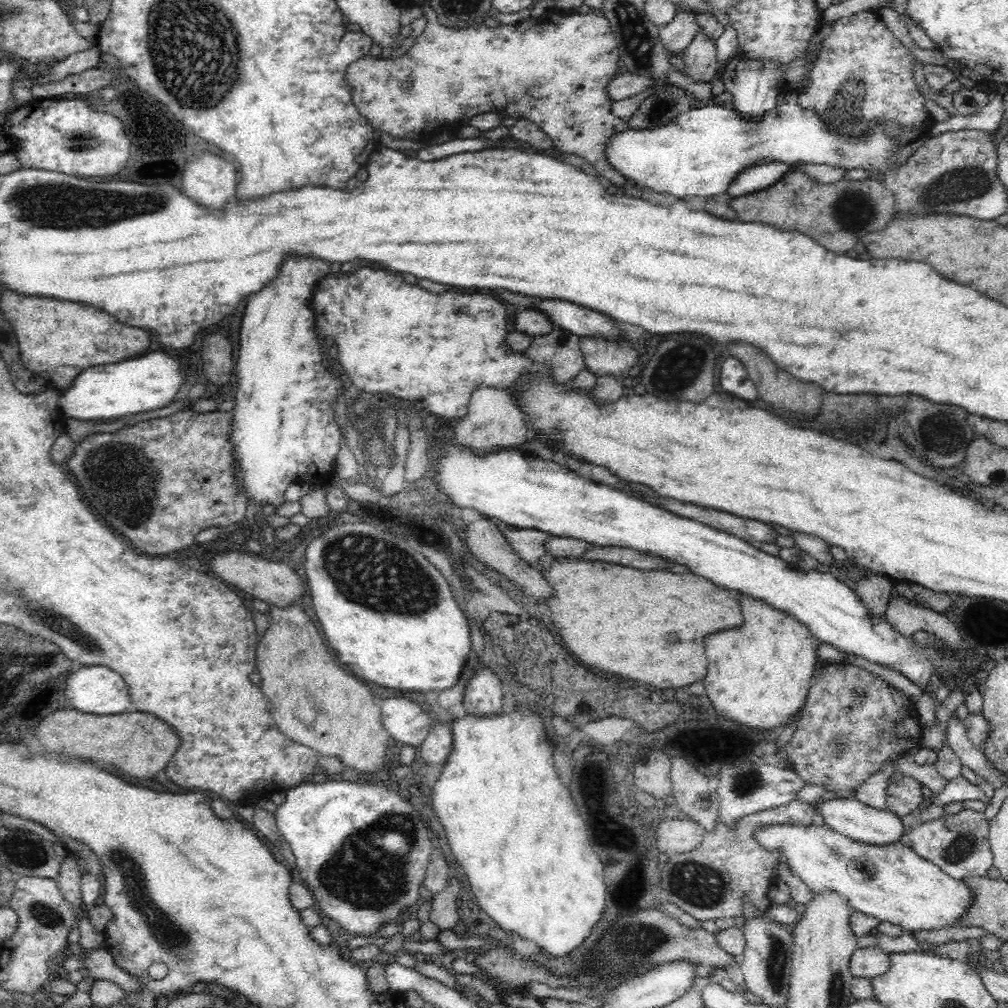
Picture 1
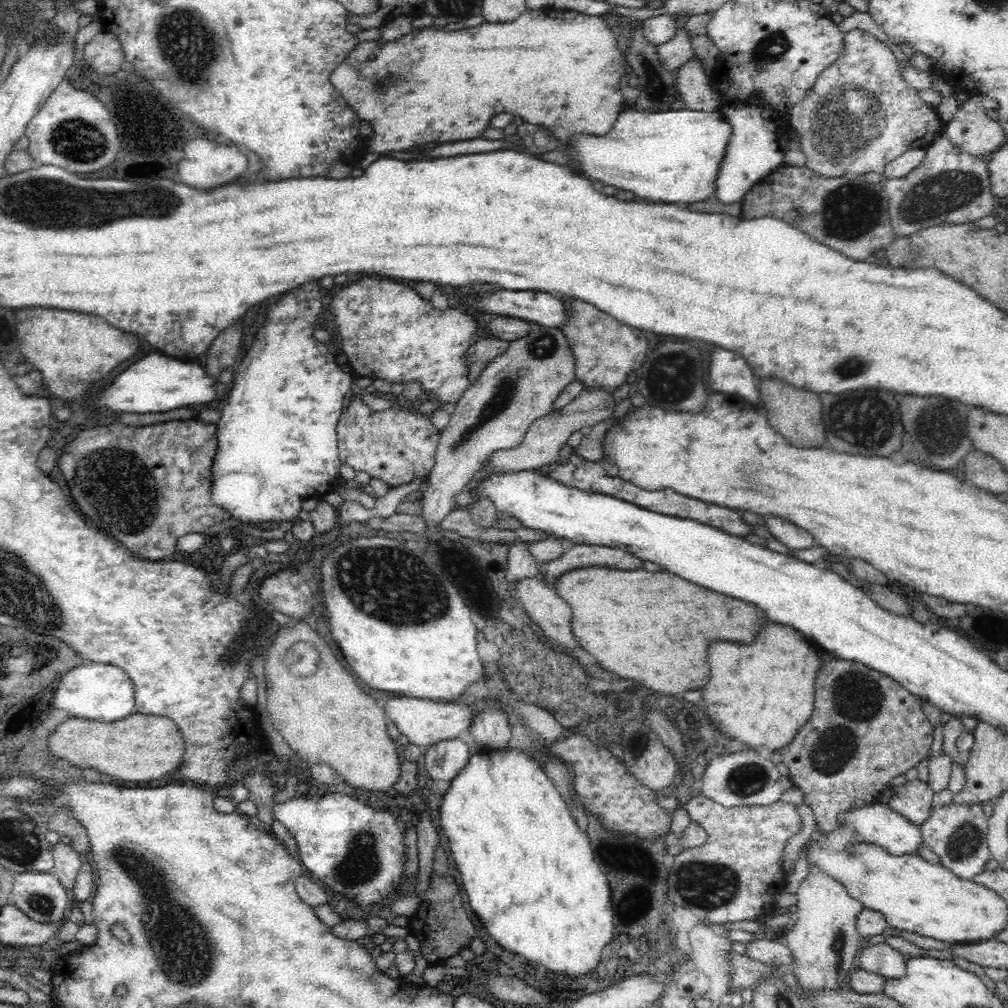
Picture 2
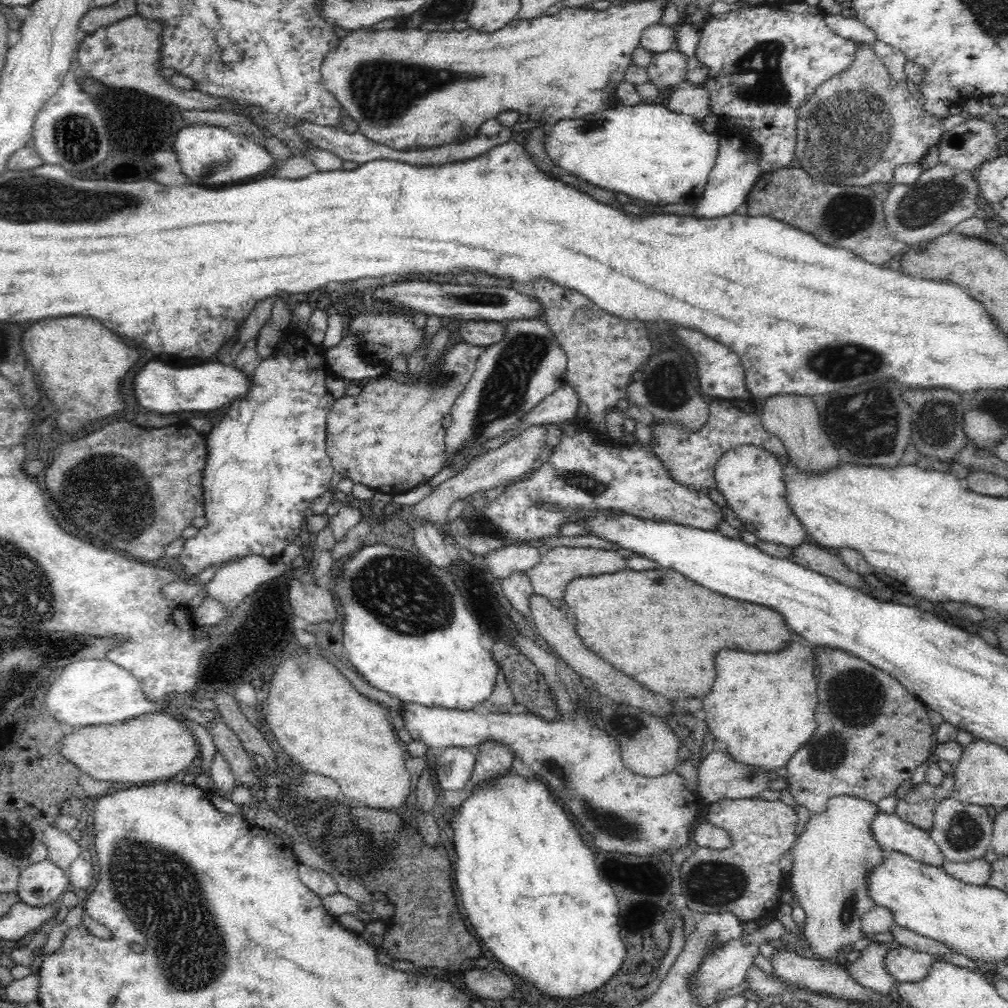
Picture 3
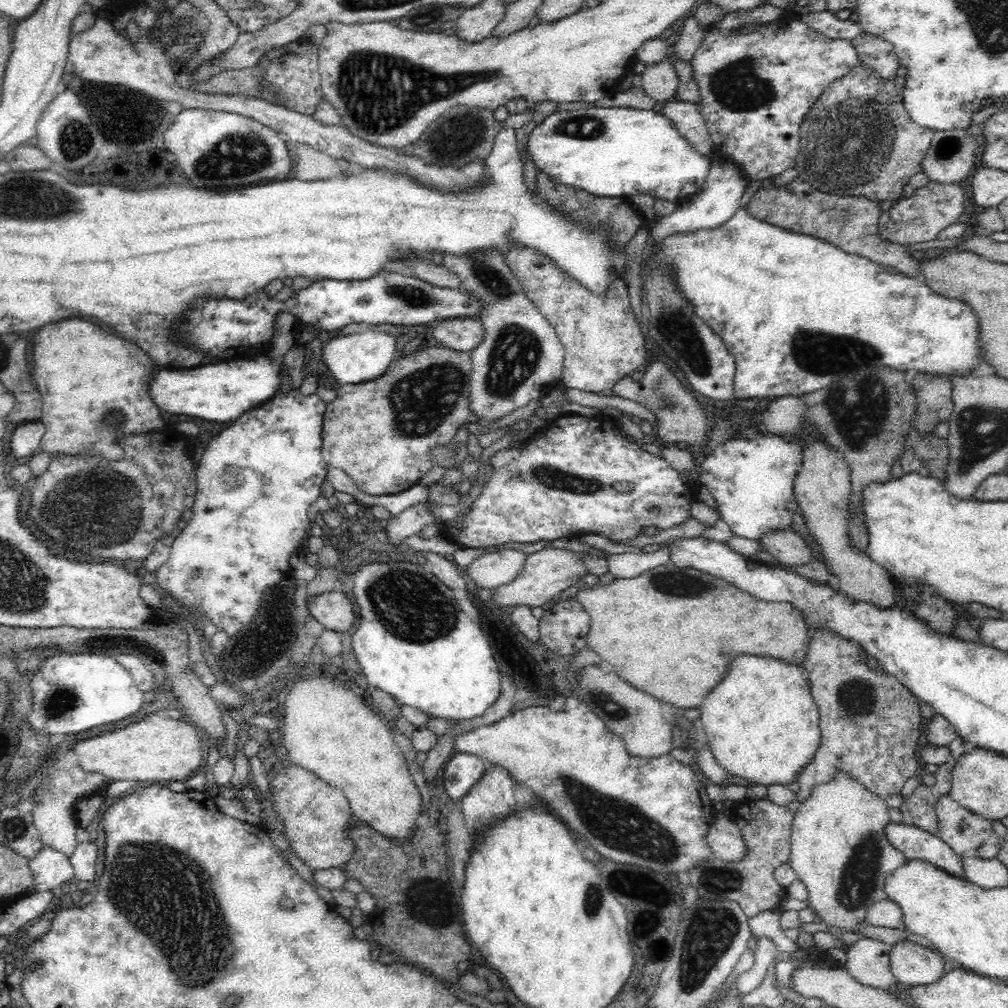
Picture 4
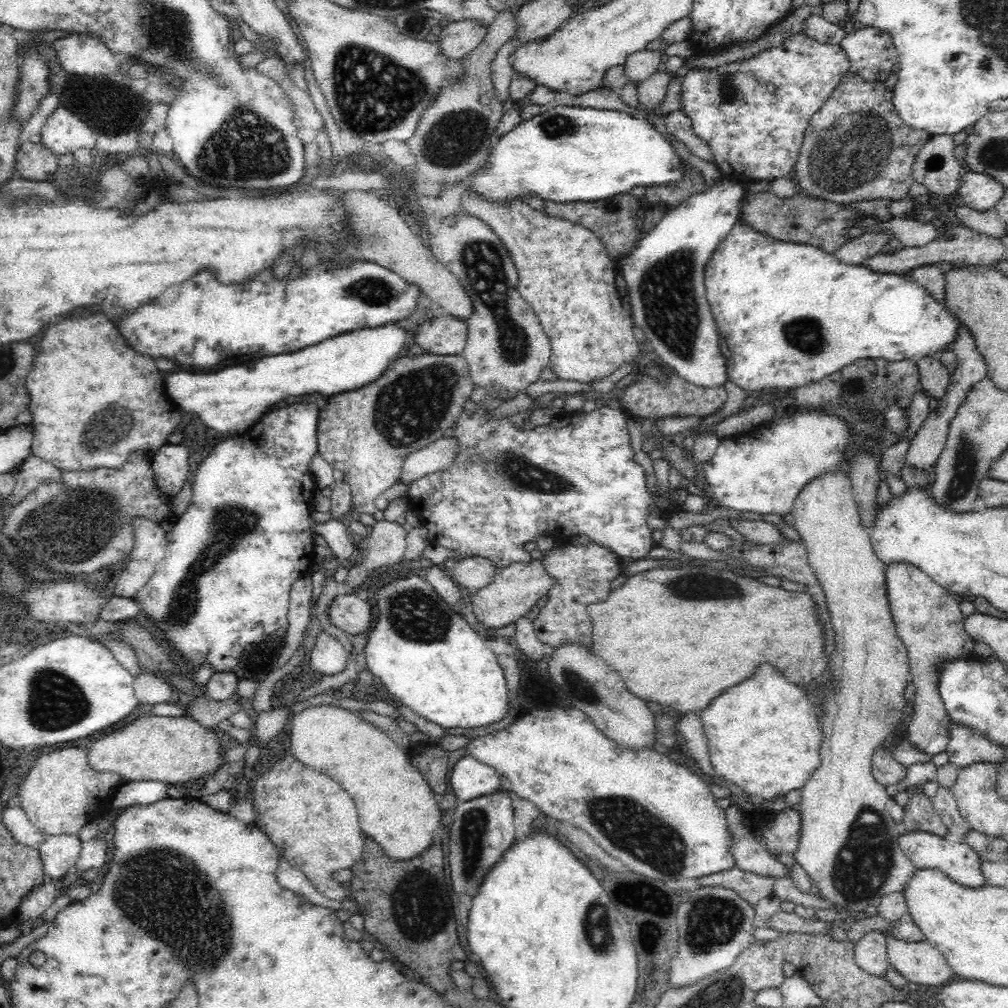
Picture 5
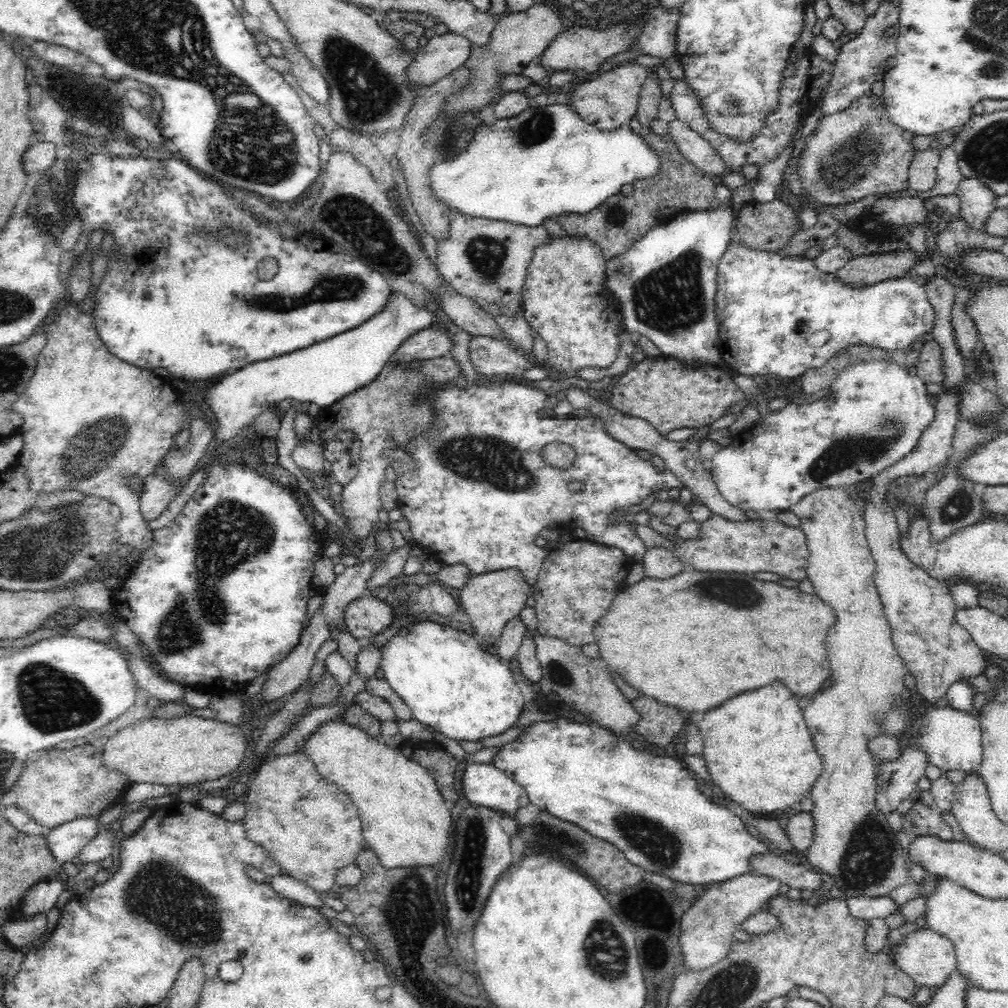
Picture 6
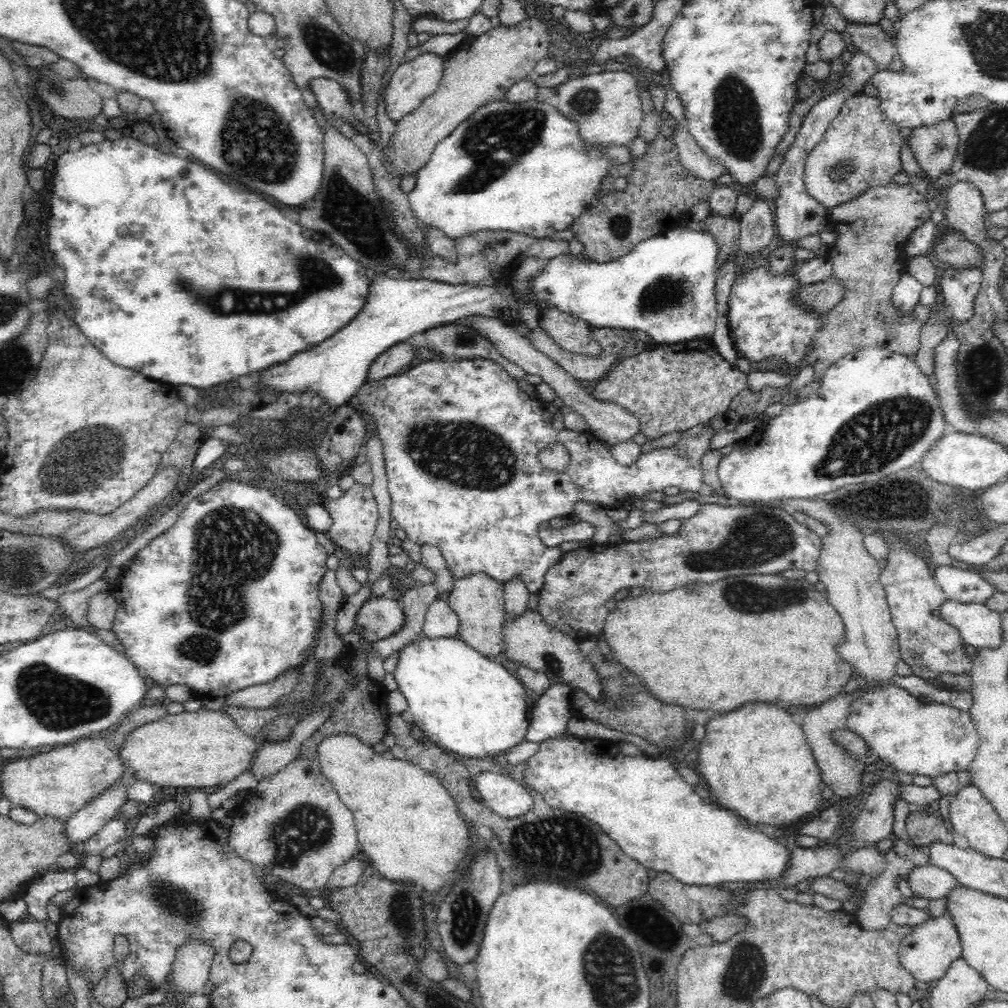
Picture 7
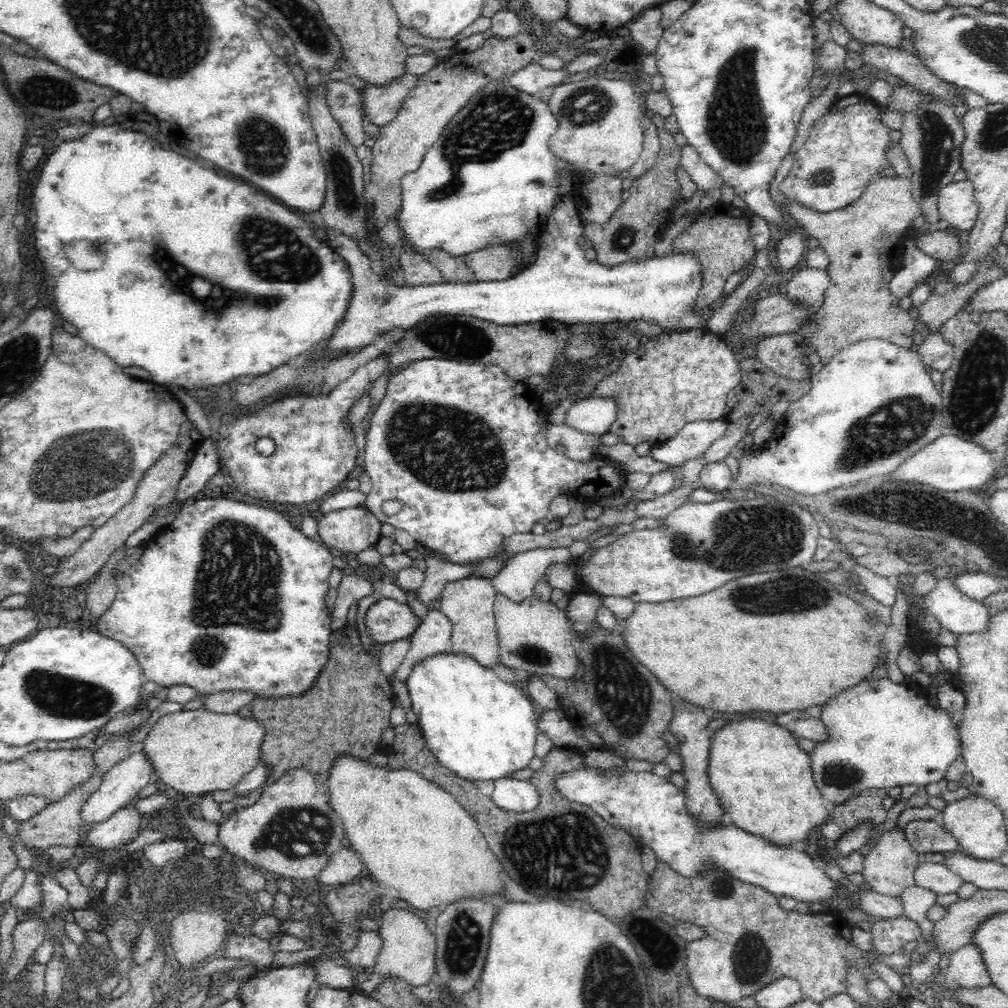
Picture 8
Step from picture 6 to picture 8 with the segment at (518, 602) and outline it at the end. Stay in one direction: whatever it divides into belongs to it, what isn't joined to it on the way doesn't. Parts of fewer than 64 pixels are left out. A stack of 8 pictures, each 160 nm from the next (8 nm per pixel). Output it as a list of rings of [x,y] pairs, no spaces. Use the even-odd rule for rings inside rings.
[[[470,576],[448,583],[435,605],[452,622],[452,652],[466,654],[484,668],[492,668],[499,662],[500,648],[493,612],[497,594],[490,579]]]

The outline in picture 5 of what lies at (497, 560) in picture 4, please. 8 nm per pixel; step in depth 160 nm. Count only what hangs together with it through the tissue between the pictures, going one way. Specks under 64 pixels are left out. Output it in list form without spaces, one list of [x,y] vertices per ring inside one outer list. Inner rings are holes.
[[[474,556],[458,560],[449,573],[460,586],[480,590],[488,586],[500,570],[502,566],[496,566],[491,560]]]

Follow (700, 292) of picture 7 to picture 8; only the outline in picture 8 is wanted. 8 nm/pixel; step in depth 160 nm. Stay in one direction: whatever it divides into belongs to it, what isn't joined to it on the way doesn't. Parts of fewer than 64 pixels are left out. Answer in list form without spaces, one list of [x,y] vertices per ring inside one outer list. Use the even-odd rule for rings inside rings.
[[[569,192],[557,200],[555,207],[545,218],[541,237],[536,240],[538,245],[536,264],[532,268],[527,268],[526,272],[519,271],[518,276],[514,275],[501,281],[445,281],[436,285],[400,286],[397,288],[385,270],[379,273],[372,271],[370,260],[358,249],[358,245],[348,238],[348,235],[344,235],[338,230],[328,229],[327,245],[342,256],[351,269],[353,294],[342,326],[335,328],[326,344],[320,350],[312,352],[306,361],[310,361],[310,363],[316,361],[330,362],[348,353],[357,353],[371,345],[377,337],[390,331],[395,332],[396,327],[411,329],[428,317],[435,317],[436,315],[472,315],[474,318],[498,326],[518,326],[535,322],[553,324],[558,321],[560,324],[566,322],[566,325],[582,324],[596,328],[607,322],[622,321],[628,324],[634,320],[654,322],[662,328],[662,332],[682,332],[706,326],[706,321],[703,322],[702,315],[698,313],[698,308],[695,308],[695,300],[703,281],[703,274],[701,274],[699,266],[700,260],[697,260],[695,254],[689,250],[673,252],[671,249],[664,256],[652,254],[650,258],[634,258],[634,260],[620,265],[602,266],[597,260],[588,260],[583,256],[583,249],[580,248],[582,232],[583,221],[577,214],[575,201]]]

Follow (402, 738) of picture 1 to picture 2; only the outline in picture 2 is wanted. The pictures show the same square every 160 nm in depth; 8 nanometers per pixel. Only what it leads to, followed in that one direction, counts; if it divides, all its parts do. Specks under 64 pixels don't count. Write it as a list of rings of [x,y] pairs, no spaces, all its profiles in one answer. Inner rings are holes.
[[[392,698],[386,702],[383,713],[388,715],[388,718],[397,726],[400,734],[419,747],[428,747],[440,740],[456,738],[460,732],[469,729],[472,725],[472,718],[474,718],[470,707],[458,707],[452,703],[421,698]]]

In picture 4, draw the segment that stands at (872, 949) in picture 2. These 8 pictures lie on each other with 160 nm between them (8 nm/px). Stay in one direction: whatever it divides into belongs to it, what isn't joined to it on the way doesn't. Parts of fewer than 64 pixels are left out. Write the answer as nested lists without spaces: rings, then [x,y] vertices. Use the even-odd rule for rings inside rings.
[[[912,941],[891,945],[889,959],[897,982],[911,985],[932,984],[949,968],[940,955]]]

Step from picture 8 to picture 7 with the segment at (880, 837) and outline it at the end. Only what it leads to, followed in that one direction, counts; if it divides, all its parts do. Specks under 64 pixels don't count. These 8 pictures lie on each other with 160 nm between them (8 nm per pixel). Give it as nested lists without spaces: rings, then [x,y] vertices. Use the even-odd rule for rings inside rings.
[[[892,850],[886,853],[886,872],[868,886],[866,900],[855,914],[856,921],[863,930],[880,931],[891,924],[891,912],[901,902],[897,885],[902,874],[912,870],[912,863],[900,858]]]

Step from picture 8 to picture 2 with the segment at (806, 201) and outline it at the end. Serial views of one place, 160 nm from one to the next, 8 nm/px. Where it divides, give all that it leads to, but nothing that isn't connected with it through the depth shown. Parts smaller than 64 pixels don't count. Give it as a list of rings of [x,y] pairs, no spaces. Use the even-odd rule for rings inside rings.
[[[860,29],[850,30],[844,34],[842,45],[844,45],[844,48],[842,48],[840,57],[835,62],[832,62],[832,65],[828,66],[828,68],[824,68],[824,70],[820,72],[820,75],[816,78],[816,82],[814,82],[814,86],[812,86],[808,92],[808,96],[802,98],[800,102],[796,102],[796,104],[792,106],[792,110],[790,110],[789,121],[791,122],[791,126],[797,130],[797,134],[799,134],[799,139],[795,147],[801,149],[806,155],[806,167],[814,171],[814,173],[826,178],[836,178],[848,174],[858,176],[871,172],[883,176],[886,164],[898,158],[900,154],[904,154],[906,150],[910,150],[910,148],[925,148],[928,144],[932,144],[932,141],[943,132],[944,121],[939,117],[936,109],[922,101],[918,95],[918,91],[912,89],[901,77],[901,56],[899,53],[894,53],[893,50],[888,48],[882,41]]]

